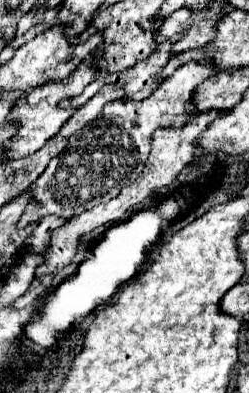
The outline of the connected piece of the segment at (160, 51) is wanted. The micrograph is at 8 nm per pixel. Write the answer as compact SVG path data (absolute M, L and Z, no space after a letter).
M167 39L147 59L139 61L131 69L117 73L115 83L123 85L125 99L137 99L137 101L145 99L159 87L159 83L163 83L163 79L157 79L157 77L159 77L161 69L167 65L167 61L173 57L171 45L173 45L173 41Z

